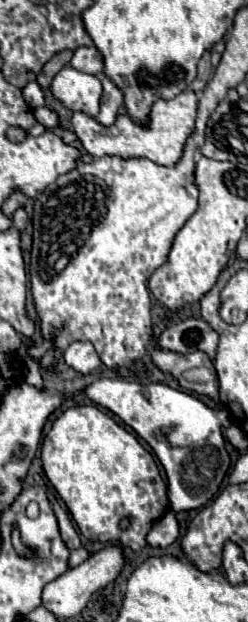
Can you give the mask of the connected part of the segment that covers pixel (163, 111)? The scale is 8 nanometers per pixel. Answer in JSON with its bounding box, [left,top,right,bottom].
[72,90,196,166]

